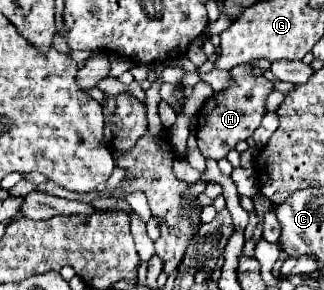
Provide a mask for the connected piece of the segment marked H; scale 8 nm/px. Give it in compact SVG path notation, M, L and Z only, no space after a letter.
M242 64L242 66L236 66L234 70L230 70L230 76L232 76L230 86L222 92L210 96L202 104L202 108L198 112L196 136L198 136L198 148L204 158L214 158L214 160L226 158L226 154L240 140L250 138L254 134L254 130L260 126L262 116L266 114L266 96L274 90L274 86L262 74L254 76L252 68L254 68L252 64Z

